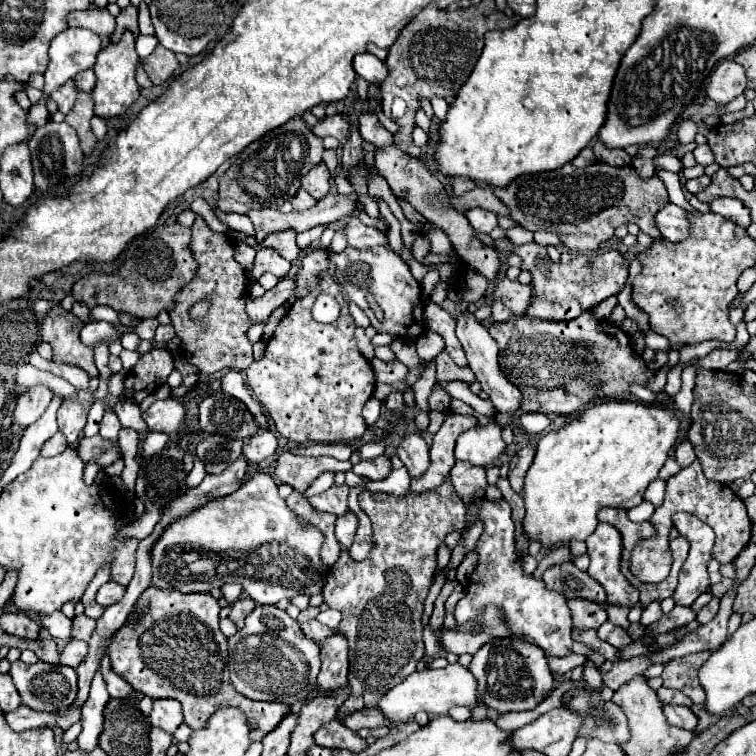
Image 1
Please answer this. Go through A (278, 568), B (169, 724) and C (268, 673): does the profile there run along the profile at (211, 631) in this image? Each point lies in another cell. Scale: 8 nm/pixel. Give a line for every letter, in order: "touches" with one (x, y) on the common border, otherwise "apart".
A: touches (179, 590)
B: touches (177, 701)
C: touches (242, 693)

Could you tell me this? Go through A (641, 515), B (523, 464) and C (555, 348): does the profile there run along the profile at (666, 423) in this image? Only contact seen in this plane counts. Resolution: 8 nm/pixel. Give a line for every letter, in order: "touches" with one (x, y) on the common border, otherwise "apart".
A: touches (634, 505)
B: touches (527, 470)
C: touches (598, 401)

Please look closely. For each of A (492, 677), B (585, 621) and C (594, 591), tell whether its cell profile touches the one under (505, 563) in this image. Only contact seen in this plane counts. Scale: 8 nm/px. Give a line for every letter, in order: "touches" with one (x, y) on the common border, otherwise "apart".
A: touches (532, 642)
B: touches (571, 614)
C: touches (553, 589)

